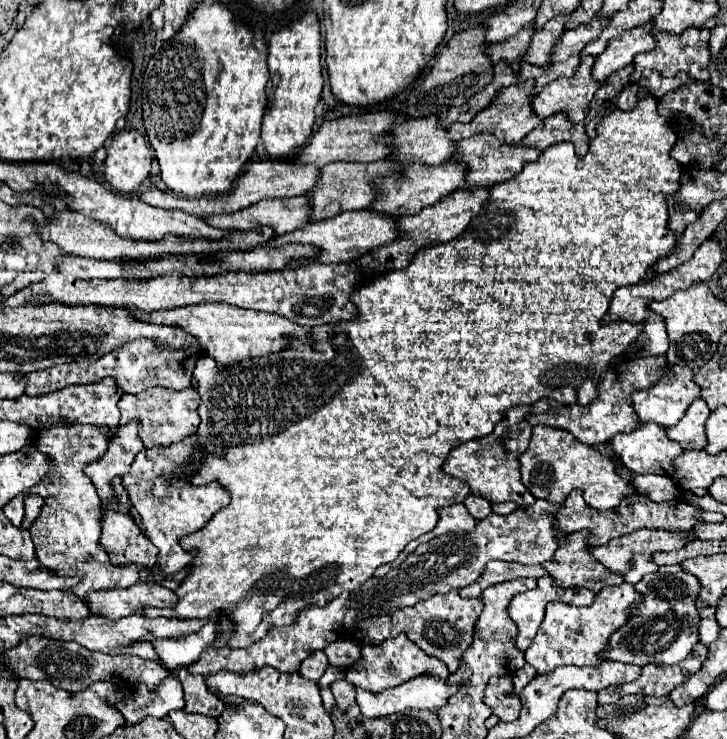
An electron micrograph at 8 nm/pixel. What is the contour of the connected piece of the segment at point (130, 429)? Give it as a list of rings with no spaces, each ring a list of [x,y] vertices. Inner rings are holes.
[[[130,420],[128,424],[120,426],[118,432],[114,434],[114,438],[108,444],[106,454],[96,460],[94,464],[88,464],[84,468],[84,472],[92,478],[100,500],[102,500],[102,510],[110,508],[112,502],[116,502],[116,494],[110,486],[114,476],[124,476],[130,470],[130,464],[134,462],[136,454],[144,448],[142,440],[138,438],[138,428],[140,424],[136,424],[136,420]]]

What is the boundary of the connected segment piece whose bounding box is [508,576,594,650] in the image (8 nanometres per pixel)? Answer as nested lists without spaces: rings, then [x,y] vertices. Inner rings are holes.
[[[544,576],[538,580],[534,590],[526,590],[516,594],[508,604],[508,614],[518,626],[516,648],[526,650],[532,638],[538,632],[538,626],[544,616],[544,608],[548,602],[564,602],[572,606],[590,606],[594,602],[594,594],[588,588],[560,588],[552,584],[552,578]]]

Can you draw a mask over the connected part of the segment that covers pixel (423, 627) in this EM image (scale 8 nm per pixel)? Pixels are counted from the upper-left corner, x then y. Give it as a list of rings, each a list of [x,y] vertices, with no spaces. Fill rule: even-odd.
[[[450,590],[446,594],[434,594],[432,598],[422,600],[416,606],[396,610],[390,616],[378,616],[378,618],[362,620],[352,628],[351,636],[360,644],[376,646],[388,638],[396,638],[398,634],[406,634],[408,640],[412,640],[428,656],[434,656],[434,658],[446,662],[448,670],[456,672],[460,666],[464,650],[472,644],[474,622],[480,616],[482,608],[484,608],[484,604],[480,598],[468,600],[468,598],[462,598],[458,594],[458,590]]]

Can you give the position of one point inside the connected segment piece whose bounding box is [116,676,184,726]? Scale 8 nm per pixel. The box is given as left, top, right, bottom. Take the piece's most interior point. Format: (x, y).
(167, 696)

